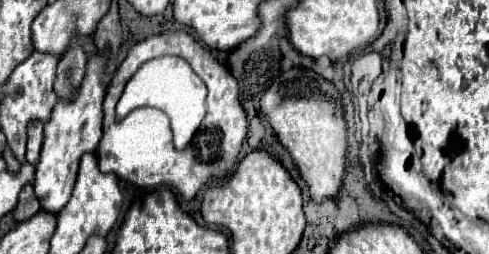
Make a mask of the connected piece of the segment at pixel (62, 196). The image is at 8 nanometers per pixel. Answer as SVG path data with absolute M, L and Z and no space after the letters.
M96 51L86 65L86 77L82 81L82 87L74 101L58 101L58 109L54 109L50 117L50 125L44 127L44 145L40 153L40 161L36 165L36 177L34 177L34 193L40 201L40 211L58 215L64 205L70 199L70 193L76 183L78 165L84 153L94 153L98 149L98 143L102 139L102 101L106 95L106 89L100 83L100 77L104 75L108 55Z

